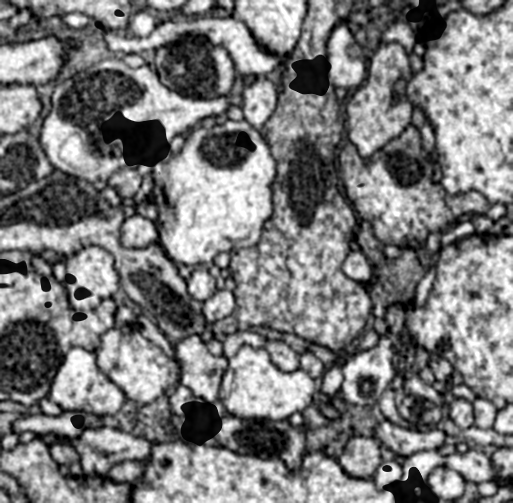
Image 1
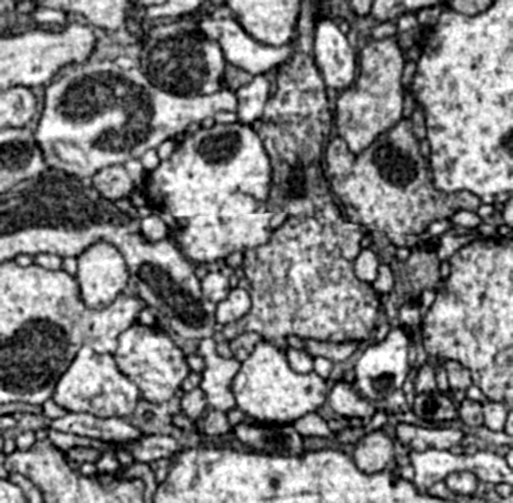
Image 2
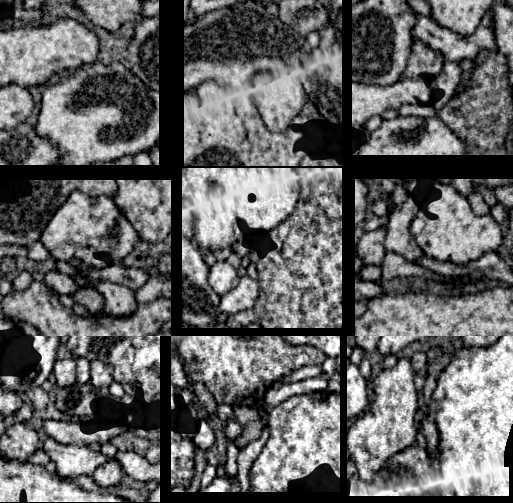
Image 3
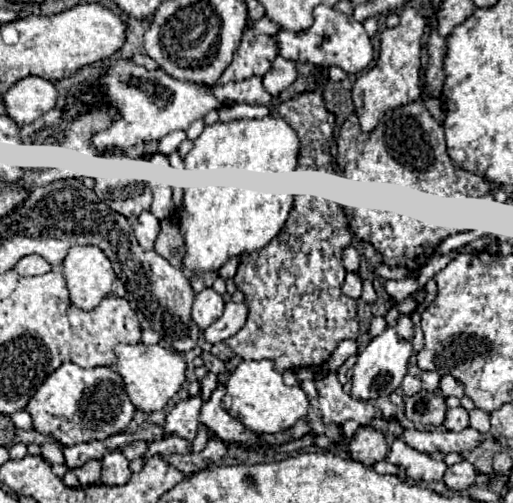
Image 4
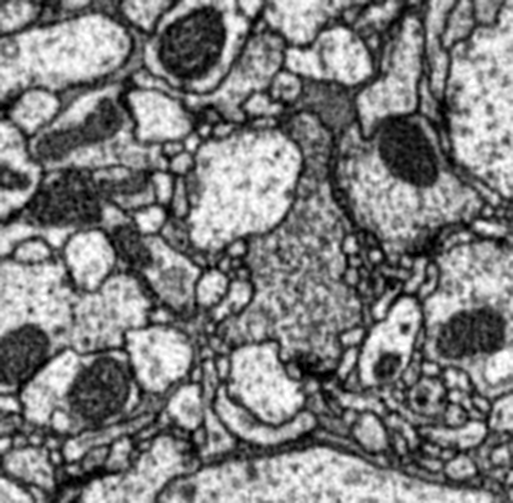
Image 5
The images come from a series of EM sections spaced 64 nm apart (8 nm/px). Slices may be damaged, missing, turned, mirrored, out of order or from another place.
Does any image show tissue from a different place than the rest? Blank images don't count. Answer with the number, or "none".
none

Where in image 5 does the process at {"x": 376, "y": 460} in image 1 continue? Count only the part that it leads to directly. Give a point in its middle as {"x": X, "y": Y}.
{"x": 369, "y": 432}

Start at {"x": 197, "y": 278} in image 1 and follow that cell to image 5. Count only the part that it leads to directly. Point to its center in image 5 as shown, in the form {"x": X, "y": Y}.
{"x": 212, "y": 288}

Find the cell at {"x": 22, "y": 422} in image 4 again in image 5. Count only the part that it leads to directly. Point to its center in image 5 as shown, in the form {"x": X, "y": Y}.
{"x": 12, "y": 405}

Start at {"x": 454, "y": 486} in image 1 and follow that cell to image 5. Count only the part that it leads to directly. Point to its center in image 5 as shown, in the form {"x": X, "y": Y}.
{"x": 460, "y": 470}

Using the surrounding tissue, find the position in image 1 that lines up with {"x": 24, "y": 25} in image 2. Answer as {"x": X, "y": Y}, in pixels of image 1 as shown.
{"x": 35, "y": 26}

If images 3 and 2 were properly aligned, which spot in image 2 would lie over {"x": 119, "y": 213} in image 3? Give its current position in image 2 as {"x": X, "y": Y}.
{"x": 125, "y": 372}

